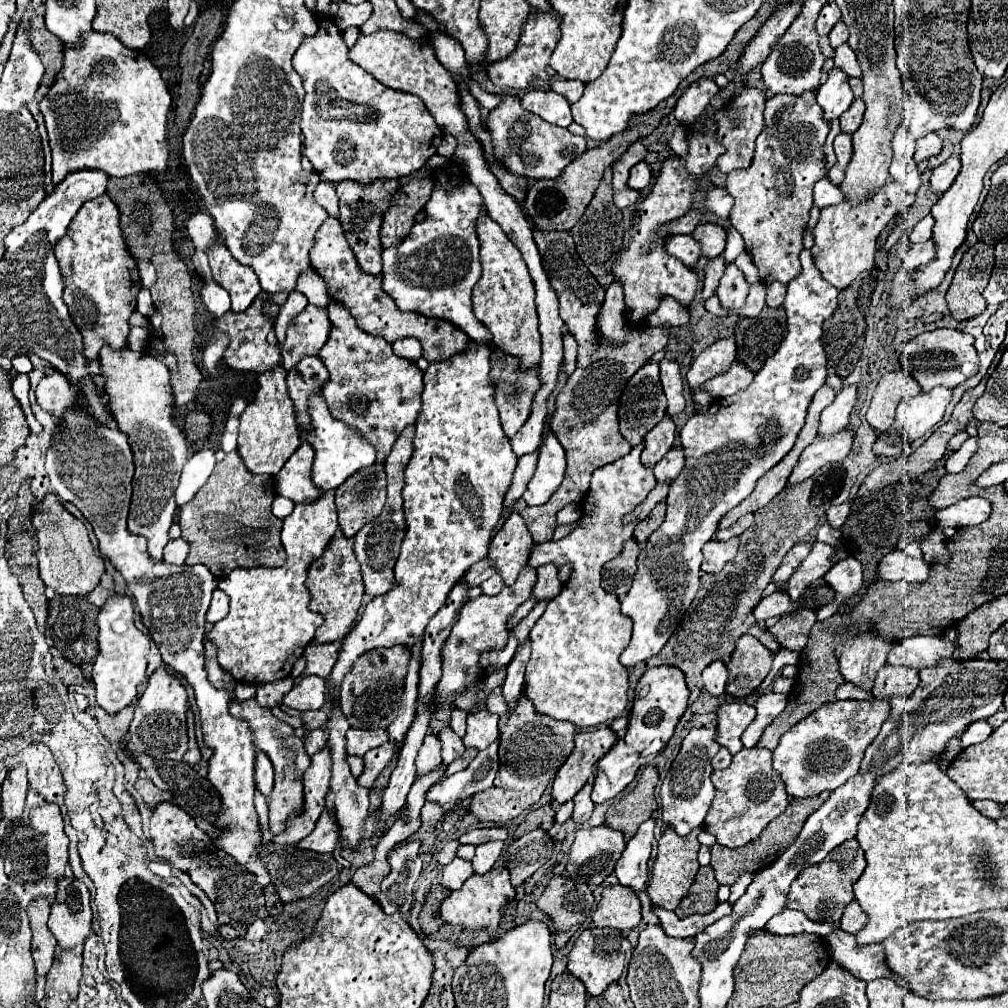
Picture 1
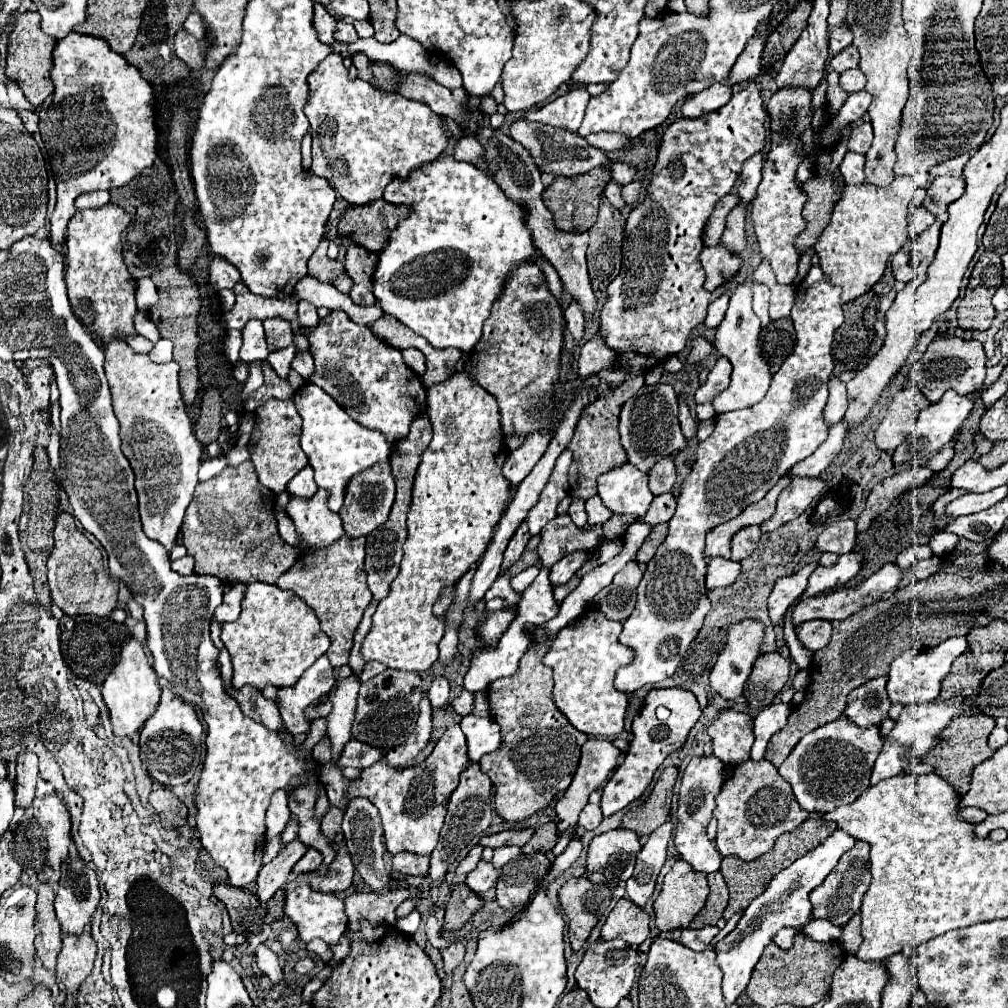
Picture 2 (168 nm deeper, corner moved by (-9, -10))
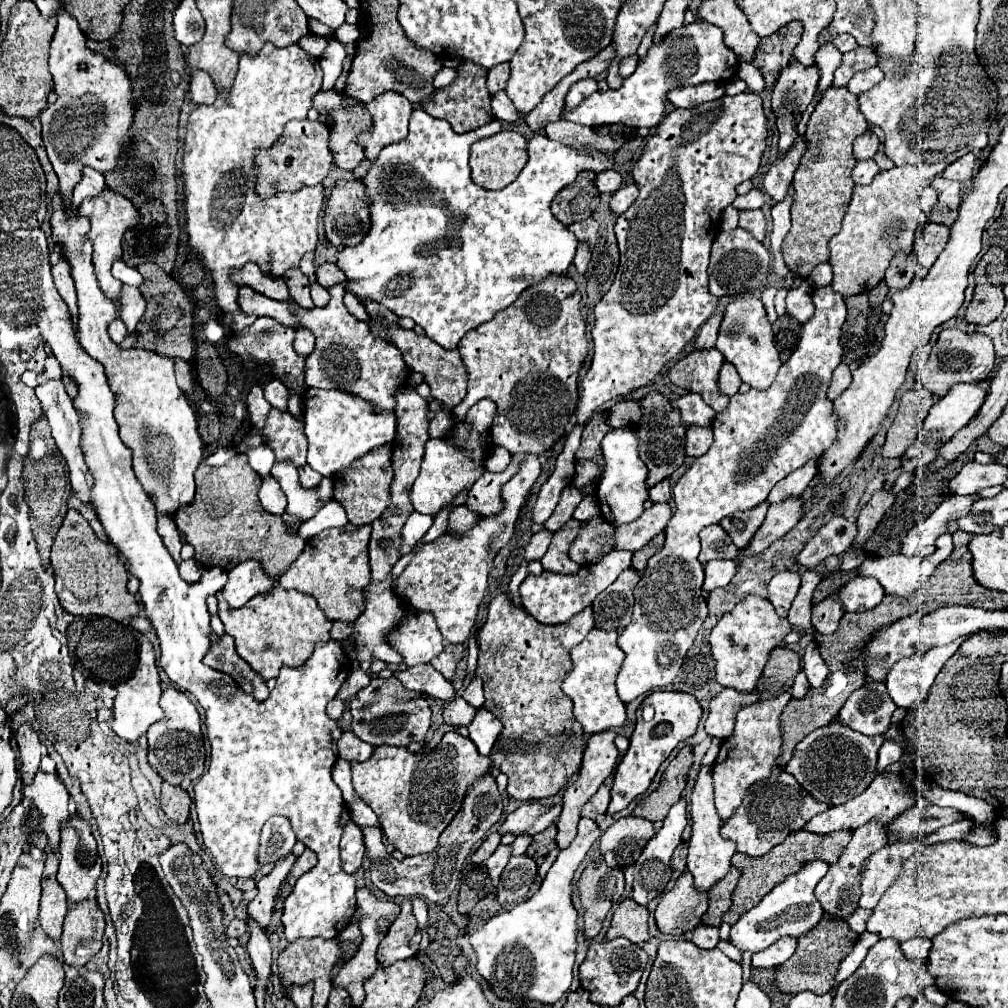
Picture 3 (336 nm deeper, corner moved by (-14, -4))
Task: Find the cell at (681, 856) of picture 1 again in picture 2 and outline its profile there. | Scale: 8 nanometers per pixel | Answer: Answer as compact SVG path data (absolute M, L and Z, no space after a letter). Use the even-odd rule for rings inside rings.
M679 859L673 865L673 869L665 875L663 889L661 889L659 897L653 903L653 909L655 909L655 927L659 931L673 931L673 929L685 929L685 927L689 927L689 923L693 921L693 917L705 905L707 893L709 893L707 875L695 873L691 869L691 865L687 865L683 859Z

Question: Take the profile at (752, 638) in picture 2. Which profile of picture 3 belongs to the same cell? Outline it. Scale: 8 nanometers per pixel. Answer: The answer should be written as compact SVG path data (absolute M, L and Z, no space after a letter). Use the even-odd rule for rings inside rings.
M754 595L740 601L716 623L710 633L712 657L716 661L716 681L722 687L732 687L736 691L754 691L770 651L782 645L790 629L792 625L788 623L788 619L780 619L770 601Z

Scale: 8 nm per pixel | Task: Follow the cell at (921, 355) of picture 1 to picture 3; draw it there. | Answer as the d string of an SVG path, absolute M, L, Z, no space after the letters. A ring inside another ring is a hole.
M944 329L932 347L928 363L918 369L916 379L936 397L944 397L948 389L956 383L980 383L994 367L994 347L992 339L984 333L964 333L958 329Z

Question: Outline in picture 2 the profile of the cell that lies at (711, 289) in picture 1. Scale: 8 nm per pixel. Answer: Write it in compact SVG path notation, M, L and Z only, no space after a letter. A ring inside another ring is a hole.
M729 291L725 295L721 295L719 299L715 299L711 305L709 305L709 313L707 313L707 319L705 319L705 327L707 329L717 329L717 325L723 321L725 317L725 311L727 311L727 303L729 303Z

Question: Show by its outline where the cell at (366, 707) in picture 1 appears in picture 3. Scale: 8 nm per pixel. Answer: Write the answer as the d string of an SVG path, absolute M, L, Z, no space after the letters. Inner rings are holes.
M398 677L388 679L372 679L368 687L364 687L352 699L352 731L366 743L378 745L396 745L406 747L412 741L422 741L426 731L430 729L432 709L428 699L418 691L408 691Z

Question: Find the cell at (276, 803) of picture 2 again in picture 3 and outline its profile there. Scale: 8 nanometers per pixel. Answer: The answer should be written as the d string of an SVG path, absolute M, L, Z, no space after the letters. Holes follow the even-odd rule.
M276 815L268 819L262 827L260 837L260 851L258 861L264 863L276 863L278 859L286 857L296 843L296 835L292 831L292 825L282 815Z

